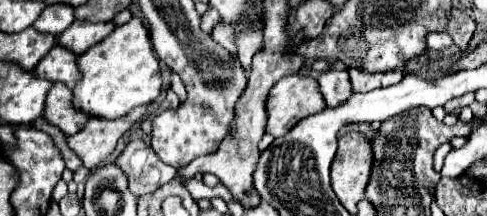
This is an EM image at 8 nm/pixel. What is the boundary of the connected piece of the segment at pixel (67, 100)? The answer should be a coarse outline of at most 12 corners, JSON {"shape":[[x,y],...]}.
{"shape":[[55,82],[43,116],[67,136],[77,134],[89,114],[73,110],[73,90]]}

